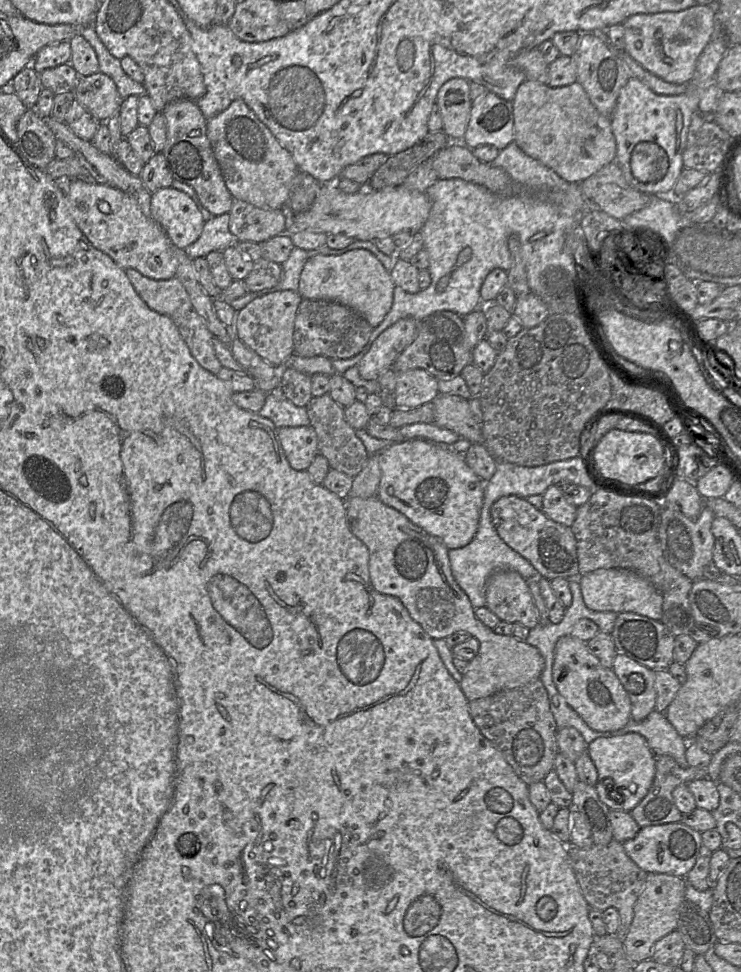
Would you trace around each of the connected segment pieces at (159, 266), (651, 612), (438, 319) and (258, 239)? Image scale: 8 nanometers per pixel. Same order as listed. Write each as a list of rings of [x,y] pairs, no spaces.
[[[71,179],[63,183],[68,201],[68,209],[78,228],[89,242],[107,254],[123,270],[135,269],[143,276],[155,280],[168,280],[176,276],[178,260],[174,255],[175,247],[164,229],[152,218],[147,217],[138,203],[117,188],[97,184],[90,179]]]
[[[597,569],[578,578],[586,607],[598,612],[634,612],[660,621],[662,616],[661,593],[644,577],[625,569]]]
[[[437,311],[417,322],[417,336],[415,340],[407,346],[396,358],[392,369],[396,373],[401,373],[410,369],[424,369],[437,380],[450,380],[460,375],[462,369],[472,363],[472,348],[469,344],[464,327],[464,318],[452,311]]]
[[[233,199],[229,231],[237,241],[263,243],[283,234],[287,212],[284,209],[262,209],[247,202]]]

